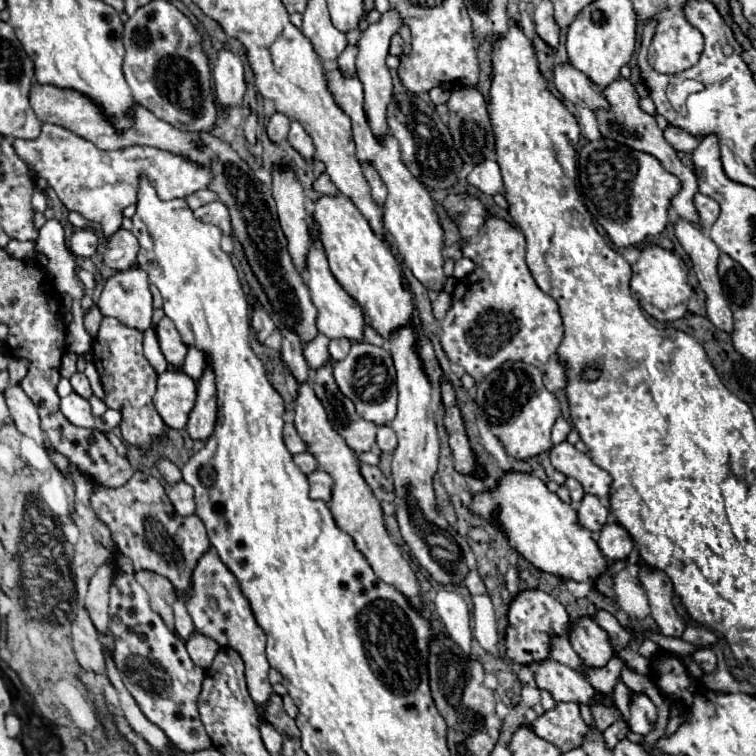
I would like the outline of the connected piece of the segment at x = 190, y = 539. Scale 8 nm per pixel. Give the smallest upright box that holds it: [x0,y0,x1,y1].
[92,472,210,594]

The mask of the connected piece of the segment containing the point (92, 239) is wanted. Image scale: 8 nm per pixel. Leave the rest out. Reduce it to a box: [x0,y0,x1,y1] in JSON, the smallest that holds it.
[70,228,98,258]

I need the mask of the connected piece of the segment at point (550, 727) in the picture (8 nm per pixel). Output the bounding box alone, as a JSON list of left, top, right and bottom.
[532,704,588,752]

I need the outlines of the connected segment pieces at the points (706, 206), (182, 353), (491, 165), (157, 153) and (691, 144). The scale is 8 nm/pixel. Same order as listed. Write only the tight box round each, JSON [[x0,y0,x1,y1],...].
[[694,194,720,230],[156,316,188,364],[468,160,504,194],[14,124,212,236],[664,126,700,152]]

